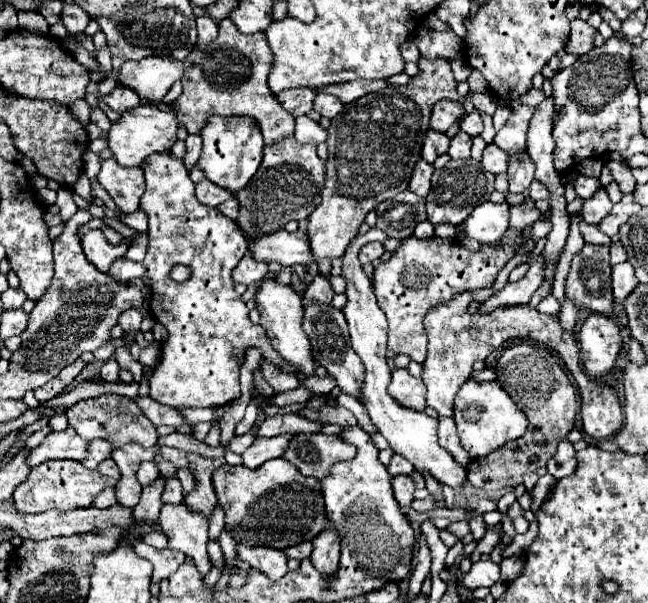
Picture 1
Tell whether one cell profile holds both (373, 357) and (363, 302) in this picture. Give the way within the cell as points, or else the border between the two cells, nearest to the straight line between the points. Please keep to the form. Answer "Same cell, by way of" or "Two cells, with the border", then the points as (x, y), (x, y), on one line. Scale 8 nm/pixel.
Same cell, by way of (372, 358)

